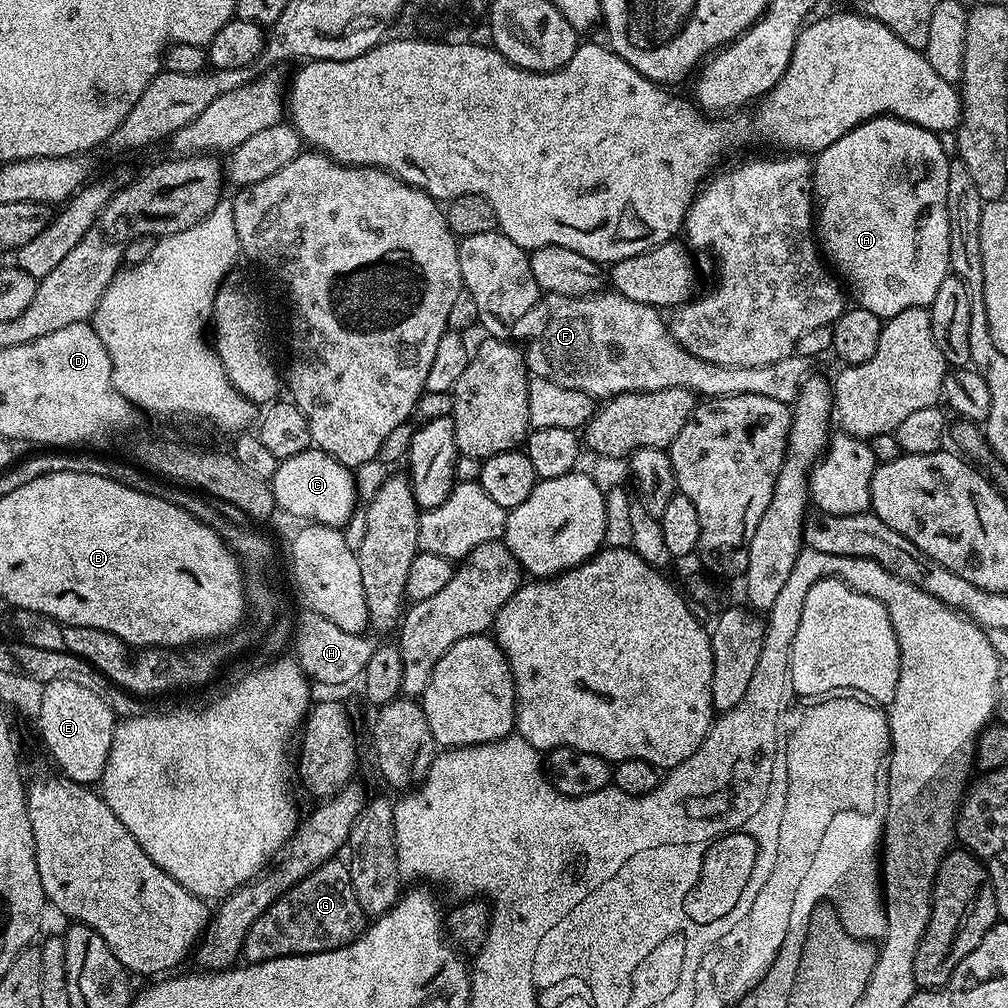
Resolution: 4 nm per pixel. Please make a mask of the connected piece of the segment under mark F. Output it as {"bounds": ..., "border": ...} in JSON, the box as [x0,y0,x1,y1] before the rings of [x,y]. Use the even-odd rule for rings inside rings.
{"bounds":[512,290,810,406],"border":[[[601,290],[590,296],[549,295],[544,301],[537,301],[512,328],[514,332],[521,332],[524,337],[529,338],[528,348],[525,347],[524,353],[532,376],[558,382],[558,386],[566,386],[570,390],[582,390],[593,398],[611,398],[627,392],[685,388],[700,398],[762,394],[762,398],[774,398],[774,402],[789,406],[796,403],[800,387],[810,375],[809,357],[793,354],[766,366],[722,366],[706,362],[687,352],[672,337],[665,317],[660,316],[663,315],[659,308],[634,302],[615,290]]]}

